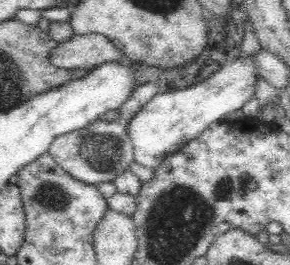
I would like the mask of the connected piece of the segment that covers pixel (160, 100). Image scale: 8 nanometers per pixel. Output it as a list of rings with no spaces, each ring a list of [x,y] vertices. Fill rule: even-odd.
[[[242,55],[202,82],[188,88],[167,92],[161,90],[155,94],[126,126],[135,161],[151,169],[161,166],[166,157],[172,156],[200,133],[204,133],[209,125],[225,120],[226,114],[242,108],[255,93],[258,76],[260,73],[256,67],[256,56]]]

